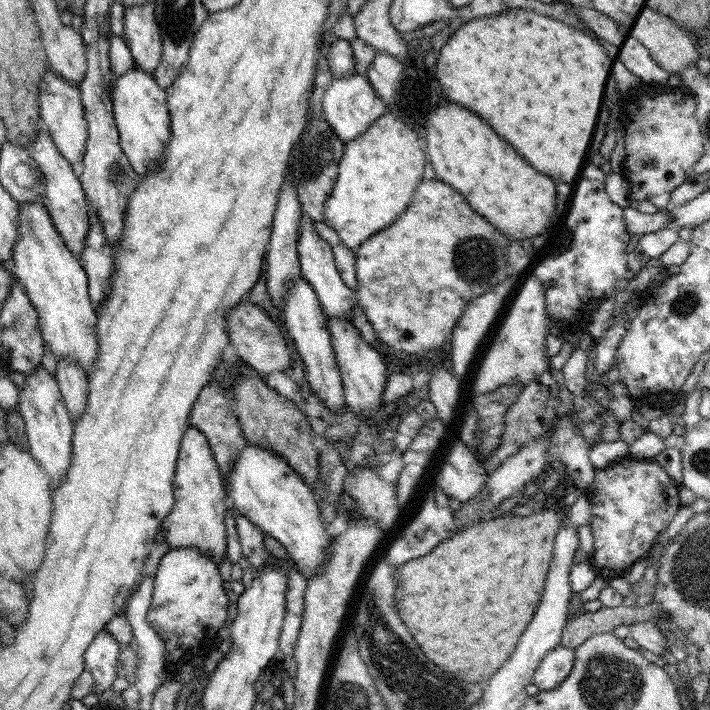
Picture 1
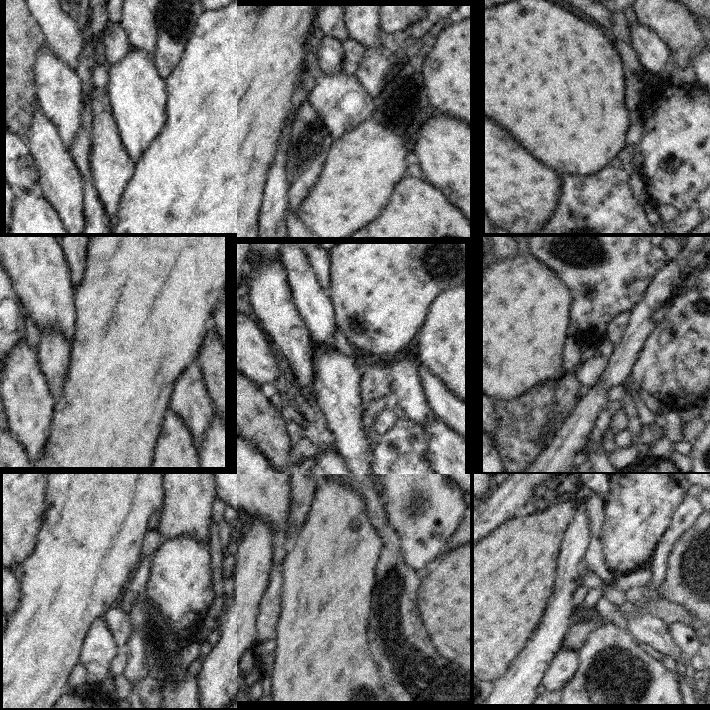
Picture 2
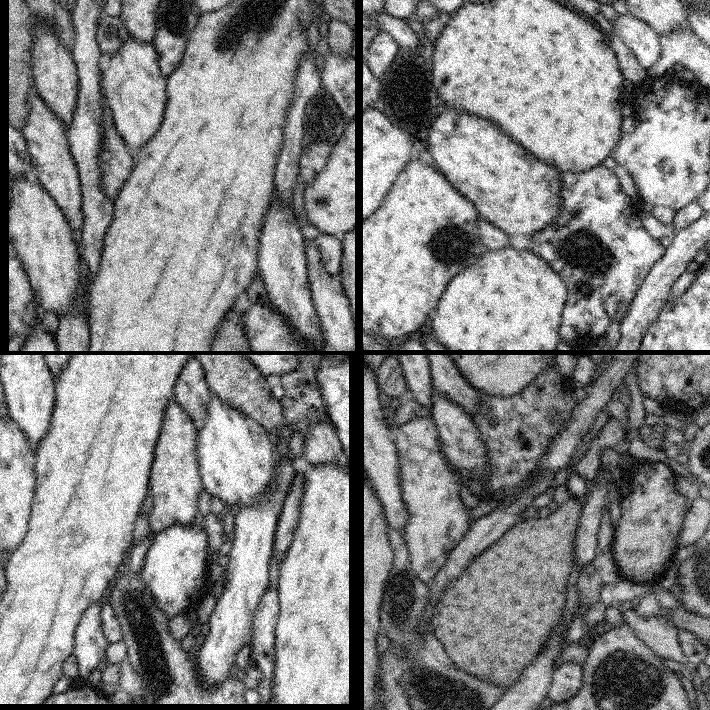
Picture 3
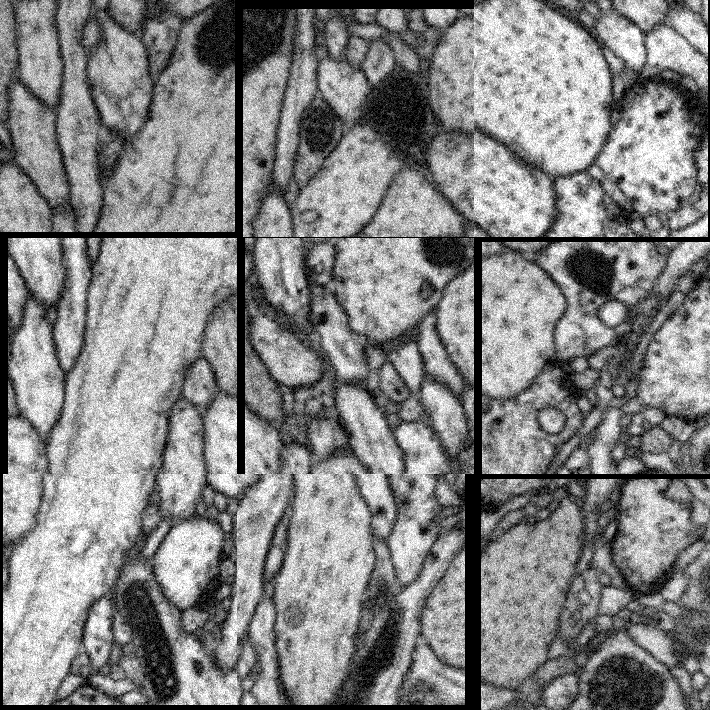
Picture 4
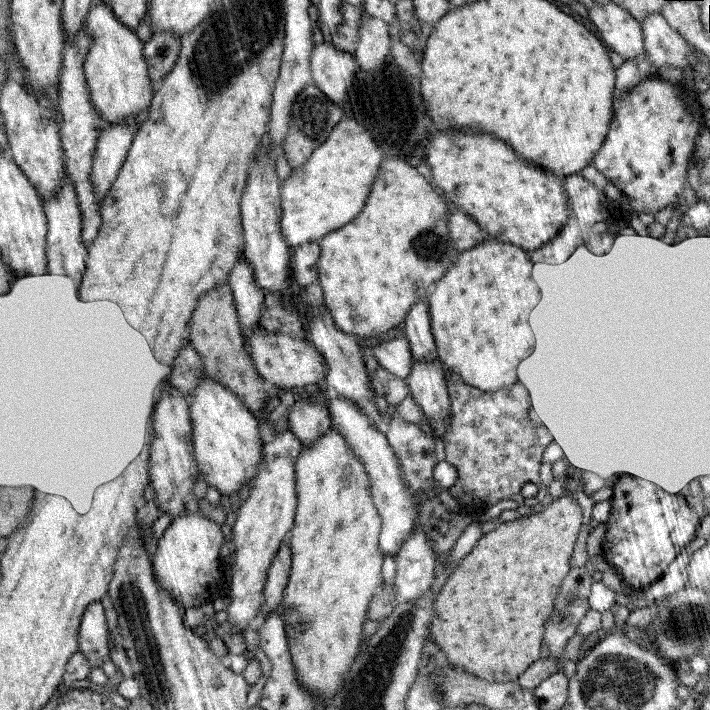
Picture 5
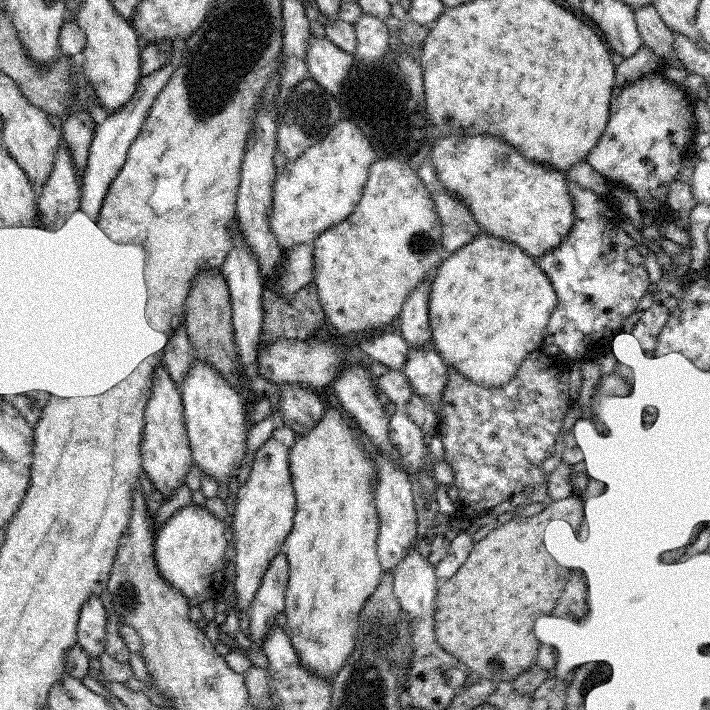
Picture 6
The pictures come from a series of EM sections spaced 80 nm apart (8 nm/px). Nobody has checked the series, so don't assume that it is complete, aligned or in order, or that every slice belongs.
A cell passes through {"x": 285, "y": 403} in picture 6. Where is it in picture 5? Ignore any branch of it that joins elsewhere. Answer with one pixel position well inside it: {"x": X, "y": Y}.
{"x": 310, "y": 421}

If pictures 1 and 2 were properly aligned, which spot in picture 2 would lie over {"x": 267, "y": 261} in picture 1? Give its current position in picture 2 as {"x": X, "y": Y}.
{"x": 248, "y": 264}

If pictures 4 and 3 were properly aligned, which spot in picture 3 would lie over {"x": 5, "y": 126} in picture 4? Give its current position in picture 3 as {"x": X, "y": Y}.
{"x": 15, "y": 127}

